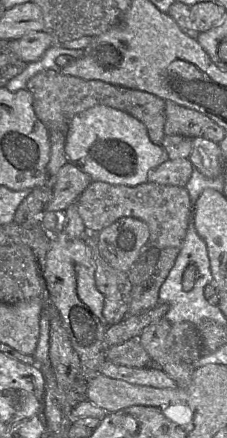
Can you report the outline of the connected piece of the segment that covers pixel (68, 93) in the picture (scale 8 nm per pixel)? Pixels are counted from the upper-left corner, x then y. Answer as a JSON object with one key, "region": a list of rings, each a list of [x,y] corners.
{"region":[[[44,70],[31,77],[26,89],[33,96],[33,109],[39,120],[49,131],[60,131],[66,135],[71,119],[96,105],[105,105],[124,111],[142,122],[150,140],[161,145],[165,125],[165,100],[149,92],[113,85],[101,80],[85,80],[62,75],[55,70]]]}

